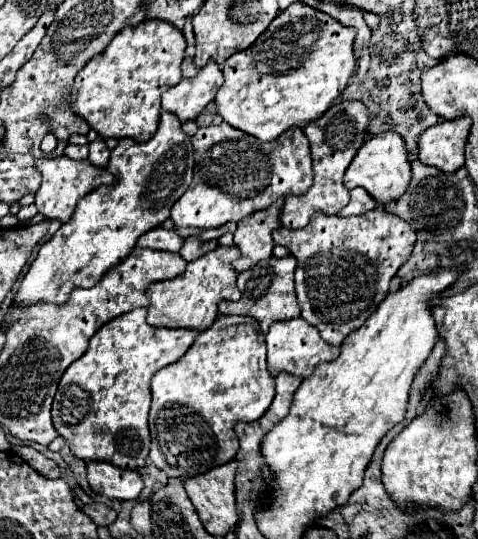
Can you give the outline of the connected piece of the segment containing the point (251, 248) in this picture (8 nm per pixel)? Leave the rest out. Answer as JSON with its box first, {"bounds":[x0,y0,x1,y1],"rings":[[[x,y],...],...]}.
{"bounds":[231,199,283,271],"rings":[[[277,199],[267,209],[255,211],[253,215],[241,219],[235,231],[235,245],[239,247],[241,257],[231,263],[235,271],[245,271],[261,259],[269,259],[273,255],[275,243],[271,233],[279,227],[281,207],[283,199]]]}

